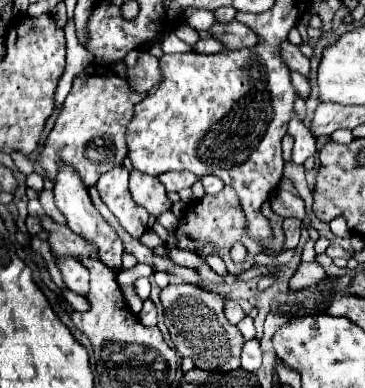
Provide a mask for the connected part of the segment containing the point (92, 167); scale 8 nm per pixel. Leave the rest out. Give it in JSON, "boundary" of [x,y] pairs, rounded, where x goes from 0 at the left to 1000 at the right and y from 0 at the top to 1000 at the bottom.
{"boundary":[[[252,162],[197,209],[197,235],[175,260],[148,332],[126,353],[121,384],[104,405],[104,420],[121,436],[121,451],[148,466],[159,451],[159,425],[192,425],[225,461],[230,482],[258,482],[279,446],[301,441],[318,425],[334,425],[351,379],[340,363],[340,327],[362,302],[362,276],[384,265],[395,245],[367,240],[351,214],[301,183],[290,168]]]}

